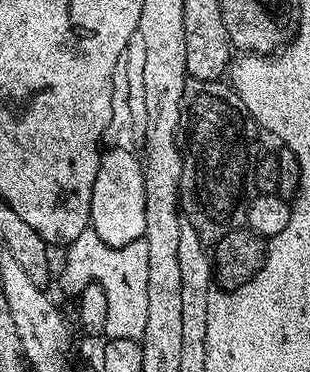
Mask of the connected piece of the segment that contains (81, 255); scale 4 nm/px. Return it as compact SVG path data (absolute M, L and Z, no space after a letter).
M88 229L67 244L65 251L60 271L61 287L80 295L99 283L106 301L105 334L111 339L141 340L144 321L148 321L148 245L145 238L123 247L109 247L100 241L94 230Z

